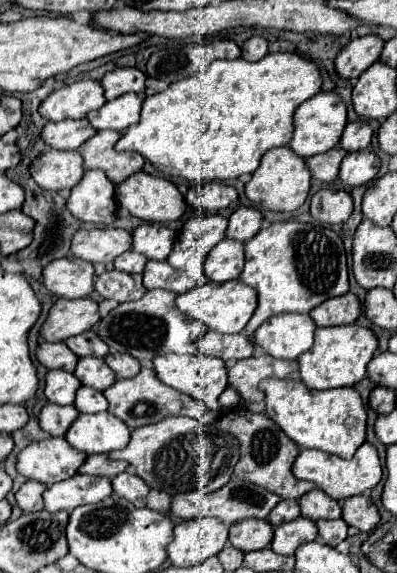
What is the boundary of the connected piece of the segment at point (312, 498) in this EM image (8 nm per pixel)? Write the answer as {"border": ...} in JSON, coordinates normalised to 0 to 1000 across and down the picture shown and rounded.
{"border":[[[806,852],[781,855],[751,876],[756,876],[756,887],[761,887],[761,901],[771,901],[791,911],[811,908],[811,904],[856,904],[856,897],[861,897],[851,873],[831,869]]]}

